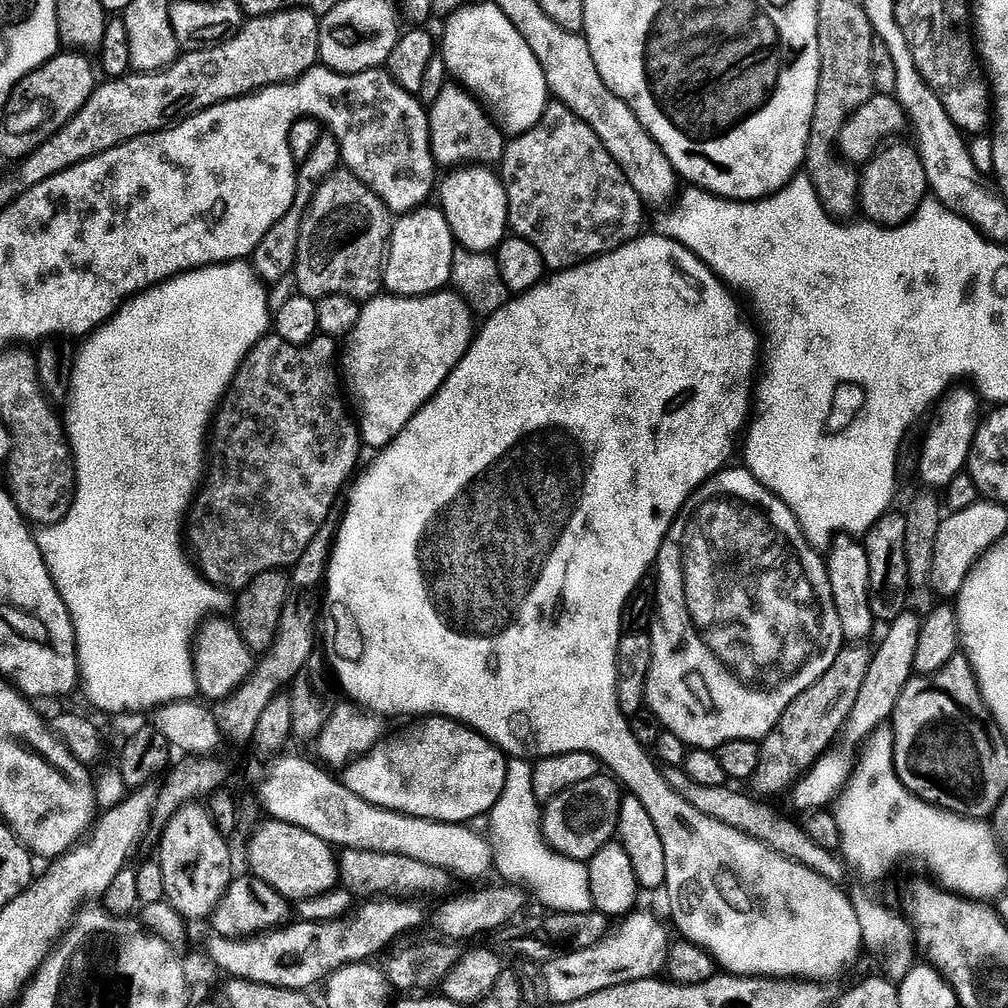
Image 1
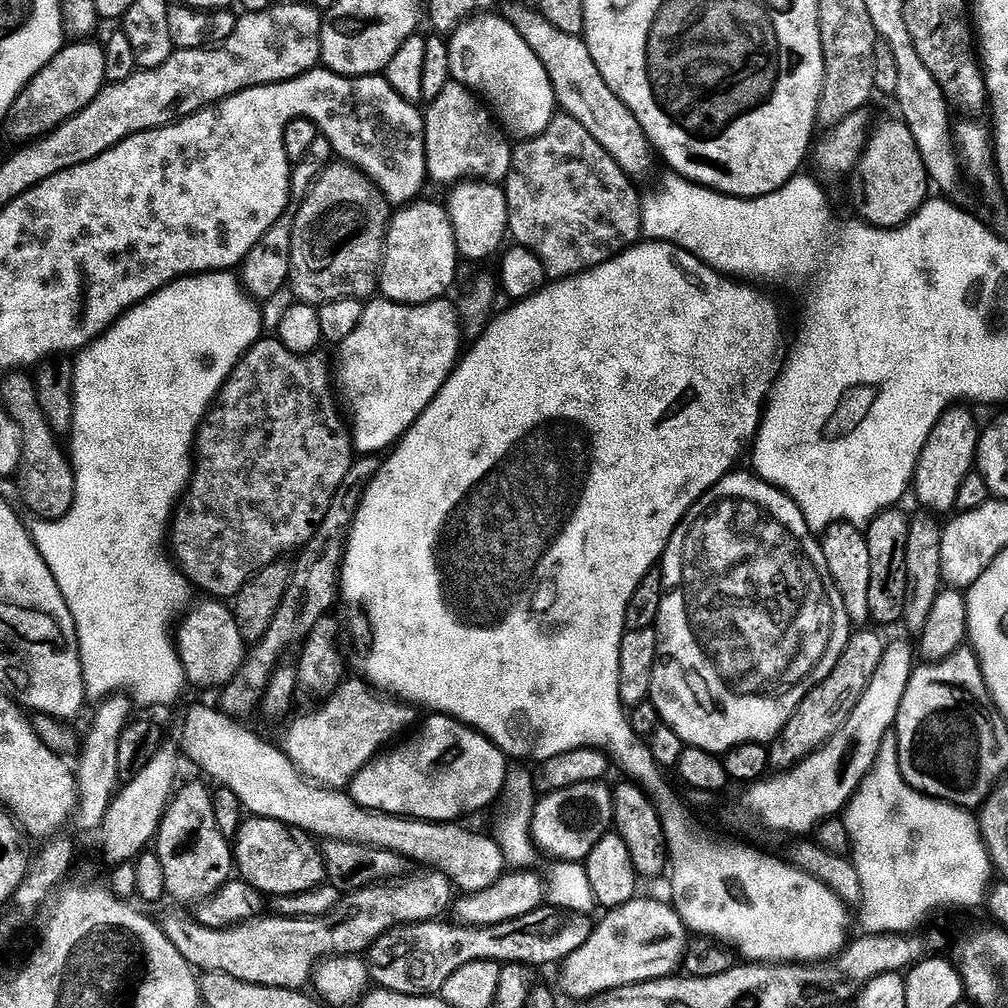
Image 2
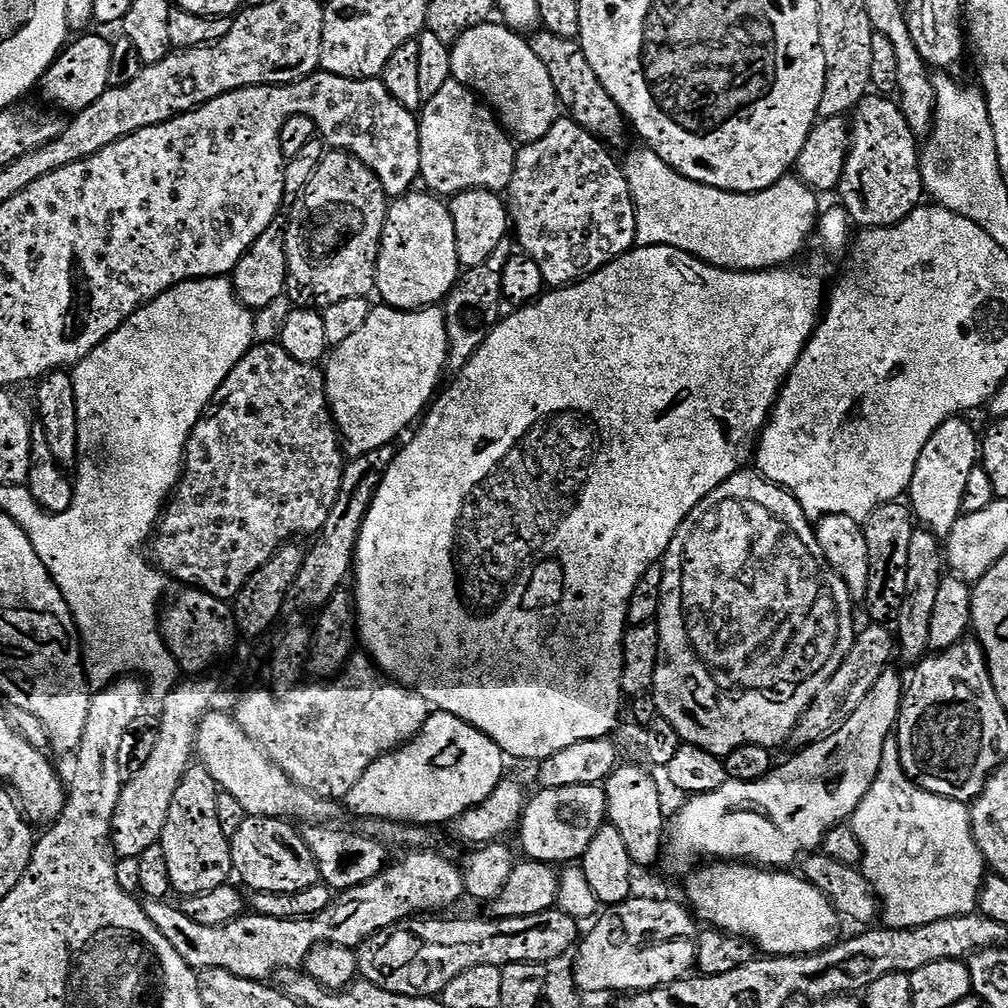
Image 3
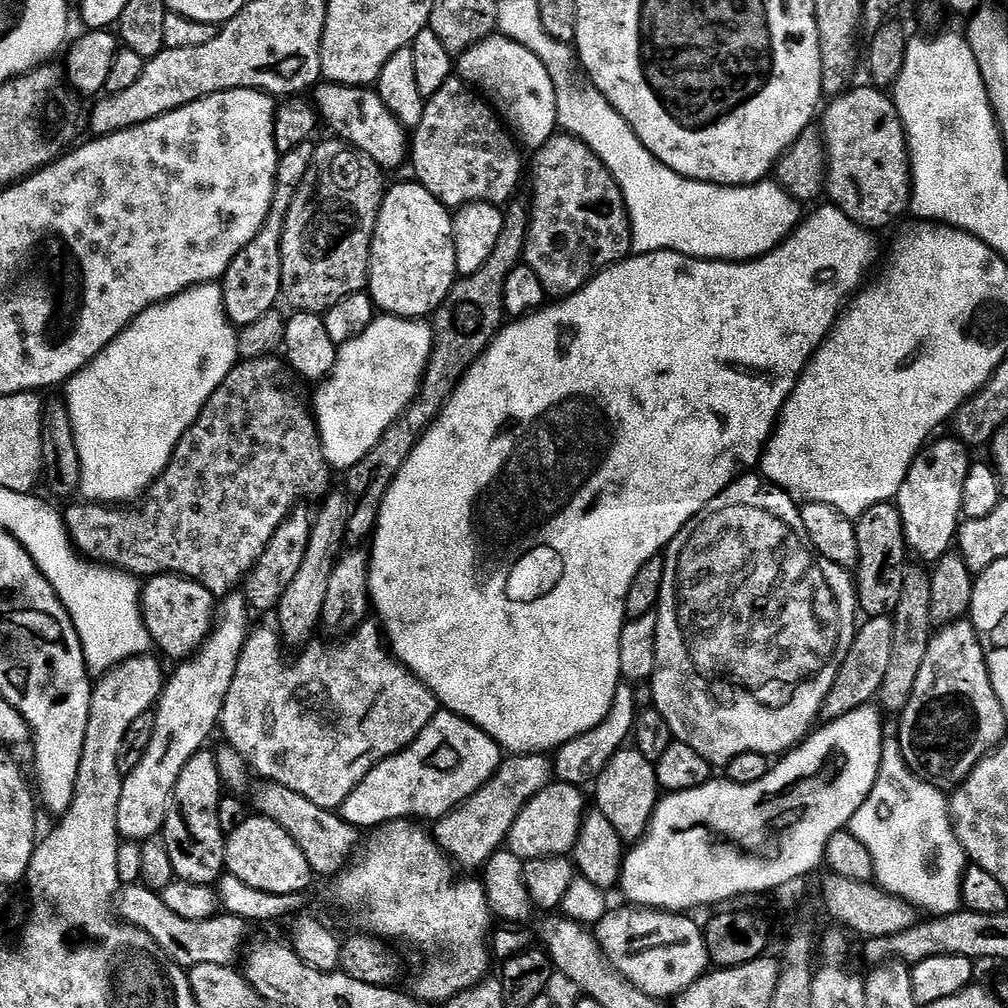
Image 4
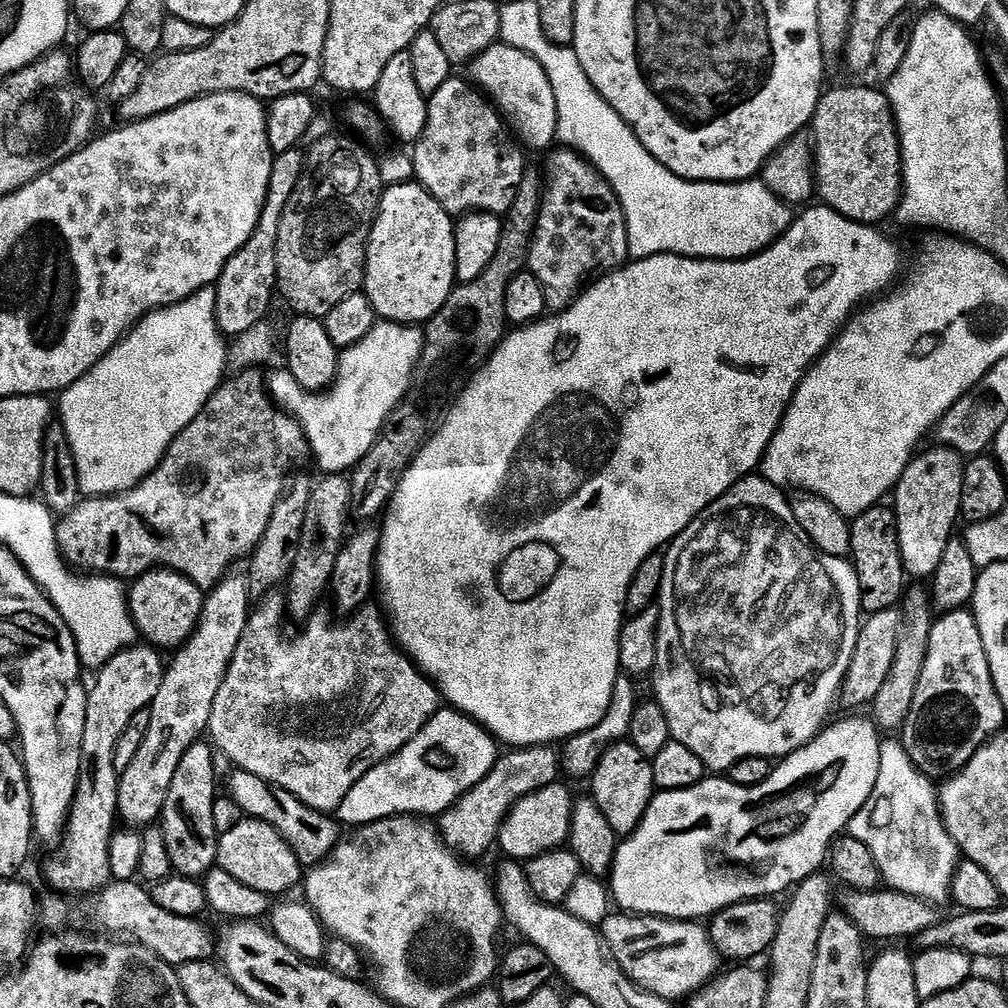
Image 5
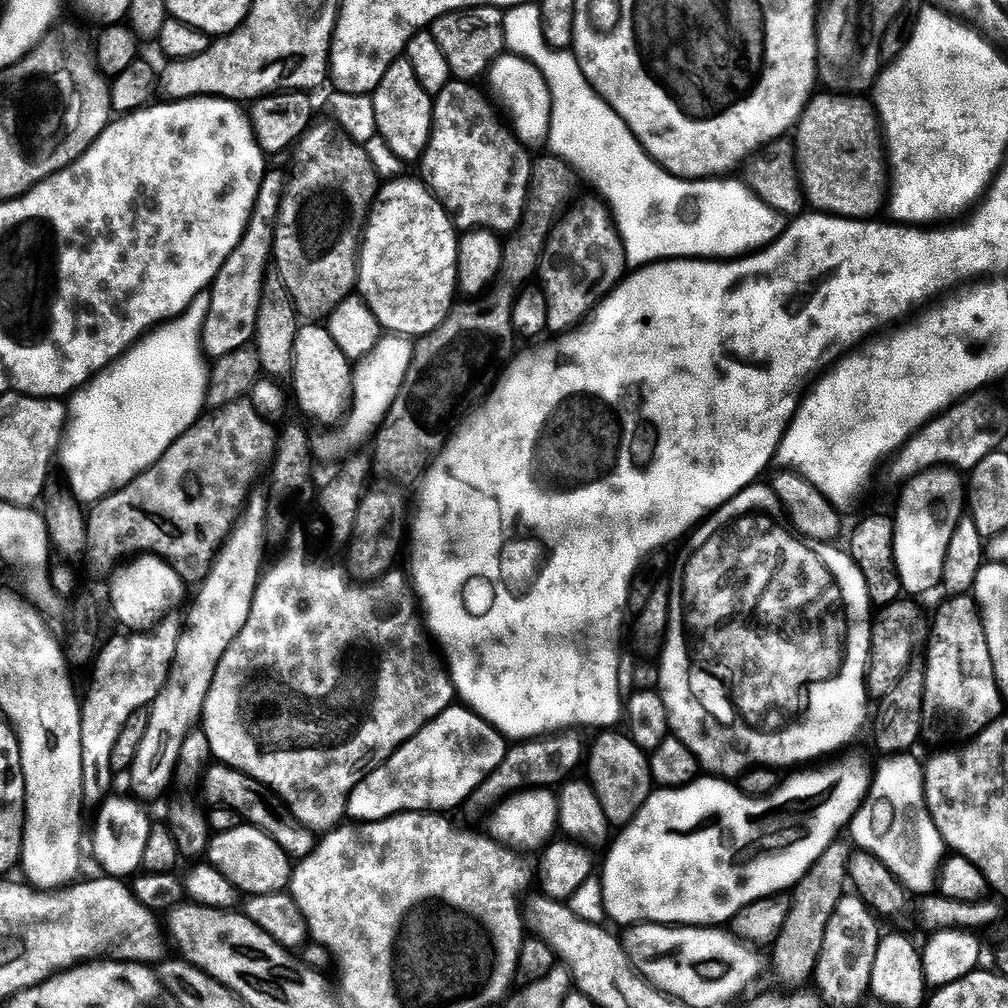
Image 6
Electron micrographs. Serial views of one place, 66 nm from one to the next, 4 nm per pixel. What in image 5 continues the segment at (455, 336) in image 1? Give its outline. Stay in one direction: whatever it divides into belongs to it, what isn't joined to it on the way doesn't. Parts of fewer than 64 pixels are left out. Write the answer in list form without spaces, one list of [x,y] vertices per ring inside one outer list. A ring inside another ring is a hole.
[[[378,322],[367,334],[339,353],[336,378],[327,390],[301,394],[290,385],[287,367],[268,372],[268,395],[277,408],[299,420],[308,439],[311,459],[324,474],[344,474],[377,447],[388,415],[413,387],[412,373],[424,349],[424,332],[419,327],[395,322]],[[296,392],[297,393],[296,393]],[[304,395],[304,396],[299,396]],[[377,439],[377,442],[376,442]]]

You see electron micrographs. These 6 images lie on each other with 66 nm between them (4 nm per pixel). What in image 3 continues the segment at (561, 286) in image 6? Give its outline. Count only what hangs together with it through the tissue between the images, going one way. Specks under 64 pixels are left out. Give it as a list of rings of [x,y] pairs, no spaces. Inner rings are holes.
[[[557,118],[550,128],[546,130],[546,134],[542,134],[542,138],[525,143],[523,147],[517,151],[512,180],[508,183],[506,189],[506,207],[508,210],[508,219],[511,227],[514,229],[514,236],[516,232],[516,240],[520,243],[519,251],[523,255],[529,256],[534,262],[538,262],[538,270],[542,270],[542,278],[545,285],[567,286],[574,284],[577,280],[582,280],[585,276],[590,276],[600,268],[606,267],[611,260],[617,260],[619,256],[632,251],[636,244],[636,204],[632,200],[632,191],[628,185],[628,178],[624,174],[621,161],[616,161],[604,149],[607,147],[597,137],[586,131],[576,120],[571,118],[565,118],[565,120],[564,118]]]

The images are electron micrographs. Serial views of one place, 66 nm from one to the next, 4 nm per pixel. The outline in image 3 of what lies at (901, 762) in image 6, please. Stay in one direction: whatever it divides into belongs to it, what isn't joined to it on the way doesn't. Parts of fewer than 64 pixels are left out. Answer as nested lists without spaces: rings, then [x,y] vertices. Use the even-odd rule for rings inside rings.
[[[893,772],[890,792],[896,795],[896,812],[853,812],[850,817],[865,869],[875,866],[872,852],[877,852],[880,856],[892,856],[893,862],[904,864],[908,872],[917,871],[916,876],[868,876],[868,885],[882,905],[883,923],[890,928],[917,928],[951,916],[975,913],[986,861],[971,836],[971,817],[956,813],[955,800],[923,792],[903,772]]]

